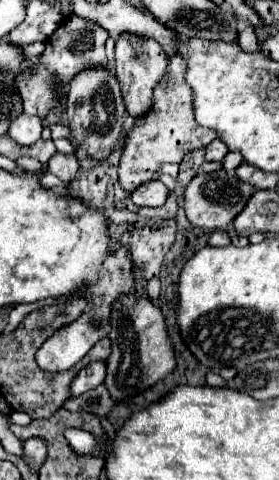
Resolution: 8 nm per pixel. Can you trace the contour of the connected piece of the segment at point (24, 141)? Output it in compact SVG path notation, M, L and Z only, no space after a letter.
M22 114L22 116L14 118L10 122L10 128L8 128L10 138L14 138L22 146L32 146L34 142L38 142L40 132L42 132L40 118L38 116L28 116L28 114Z

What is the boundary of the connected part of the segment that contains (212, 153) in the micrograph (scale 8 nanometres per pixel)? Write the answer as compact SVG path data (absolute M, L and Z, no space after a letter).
M214 140L212 144L206 146L206 160L212 162L212 160L224 160L224 156L228 154L228 148L226 144L222 144L222 140Z

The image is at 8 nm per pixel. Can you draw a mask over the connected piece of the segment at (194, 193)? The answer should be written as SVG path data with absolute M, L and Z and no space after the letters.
M234 170L226 172L200 172L192 178L192 182L186 188L184 194L184 210L188 220L198 226L198 228L208 228L208 230L224 230L246 206L246 202L250 200L254 188L242 180L238 180L234 176Z

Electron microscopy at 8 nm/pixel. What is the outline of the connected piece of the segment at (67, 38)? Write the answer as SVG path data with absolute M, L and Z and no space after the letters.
M72 14L72 16L64 18L64 22L58 26L58 30L46 40L46 50L38 58L38 66L52 68L56 72L58 80L68 84L80 70L84 70L92 64L106 64L106 52L104 52L106 38L108 38L108 32L102 30L100 24L82 20L80 16Z

